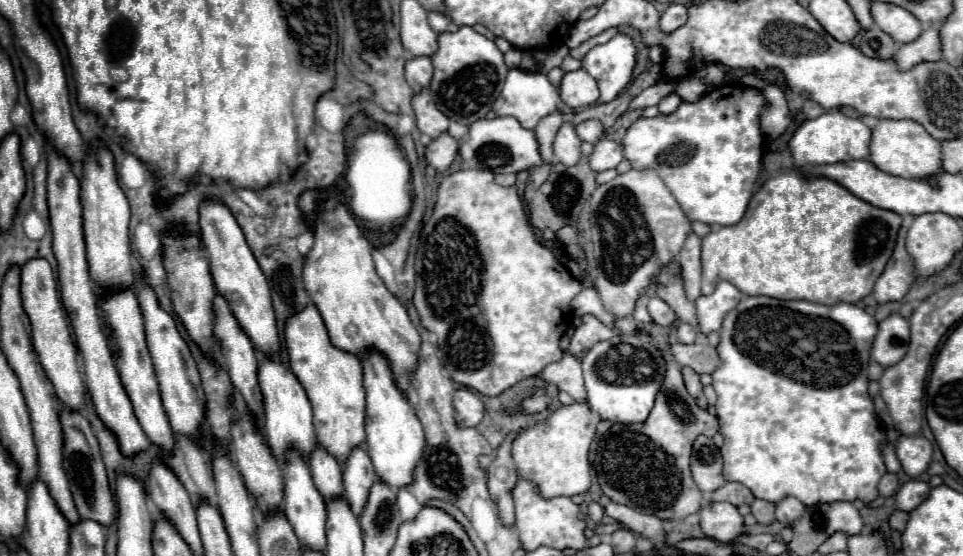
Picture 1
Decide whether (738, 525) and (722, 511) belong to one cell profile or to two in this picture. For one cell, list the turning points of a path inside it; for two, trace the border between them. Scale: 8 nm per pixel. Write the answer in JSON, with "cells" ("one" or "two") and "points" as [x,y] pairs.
{"cells":"one","points":[[731,518]]}

